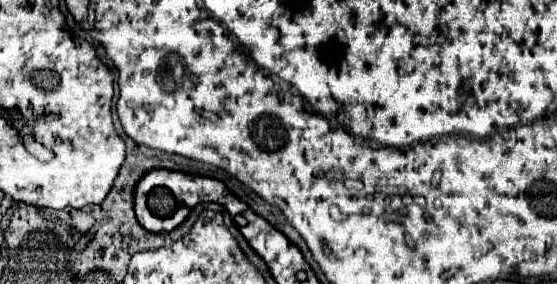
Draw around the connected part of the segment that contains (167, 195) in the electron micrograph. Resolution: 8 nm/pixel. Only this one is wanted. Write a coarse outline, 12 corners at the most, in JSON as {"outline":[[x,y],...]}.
{"outline":[[146,171],[134,189],[138,223],[176,229],[202,201],[234,205],[218,179]]}

